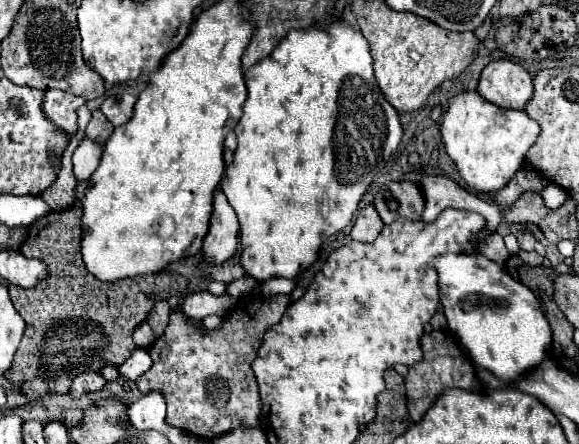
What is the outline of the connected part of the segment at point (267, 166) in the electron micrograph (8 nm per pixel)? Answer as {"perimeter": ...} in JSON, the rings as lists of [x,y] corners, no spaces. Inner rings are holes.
{"perimeter":[[[343,18],[333,22],[329,28],[313,28],[313,30],[293,30],[289,32],[277,50],[269,54],[269,58],[263,58],[257,62],[257,66],[249,68],[245,74],[245,84],[247,84],[247,100],[243,104],[243,116],[239,118],[235,126],[237,134],[237,150],[233,162],[225,170],[225,178],[221,182],[221,190],[225,190],[225,196],[229,204],[235,208],[239,224],[241,224],[241,260],[239,264],[243,266],[245,274],[255,278],[257,282],[265,282],[275,276],[283,278],[299,278],[319,256],[321,244],[331,236],[341,232],[345,226],[351,224],[353,214],[359,208],[359,202],[363,194],[369,190],[371,182],[375,176],[387,166],[391,154],[397,150],[401,138],[403,138],[403,126],[399,112],[385,100],[383,92],[379,90],[375,76],[373,76],[373,58],[369,54],[369,42],[363,38],[361,32],[349,28]]]}

